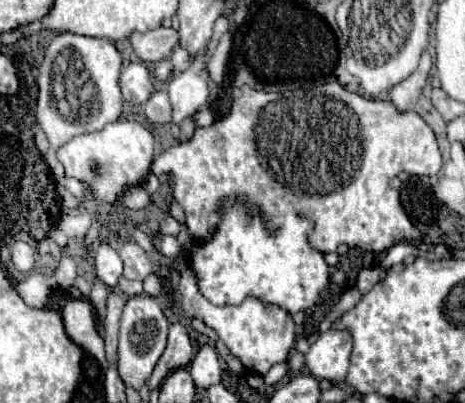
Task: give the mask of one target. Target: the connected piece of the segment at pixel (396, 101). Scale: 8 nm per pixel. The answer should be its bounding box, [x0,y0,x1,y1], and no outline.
[389,53,431,113]

